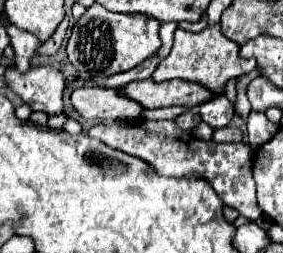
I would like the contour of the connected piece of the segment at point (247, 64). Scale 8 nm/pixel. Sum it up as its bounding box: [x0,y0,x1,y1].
[152,25,256,95]

